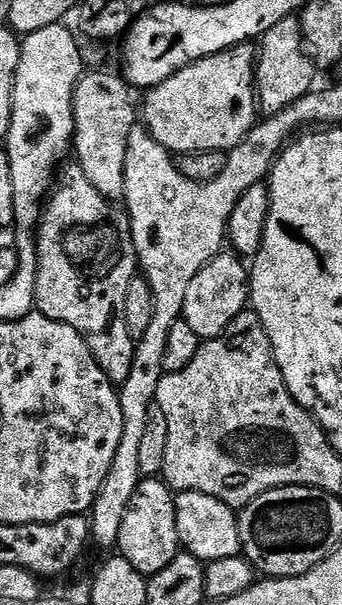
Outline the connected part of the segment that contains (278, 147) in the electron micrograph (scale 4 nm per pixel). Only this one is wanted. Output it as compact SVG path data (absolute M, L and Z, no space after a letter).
M313 93L305 94L282 112L257 121L248 136L230 152L226 176L213 178L211 182L197 182L180 173L175 155L165 150L146 131L145 125L135 125L128 136L128 152L124 160L124 209L130 216L138 265L152 288L154 307L148 332L136 339L132 372L128 372L128 380L121 382L118 390L120 408L124 412L124 436L120 436L116 460L112 460L108 476L104 476L104 484L89 515L90 532L95 543L98 541L102 546L117 547L124 512L128 512L128 504L132 504L132 496L144 477L140 472L140 444L148 424L148 408L155 405L158 397L168 332L172 324L182 318L184 296L188 296L192 276L196 276L196 272L200 272L200 268L208 265L217 254L223 253L228 242L226 225L232 216L232 208L236 208L244 192L261 185L269 177L275 159L298 132L296 130L313 122L314 97Z

